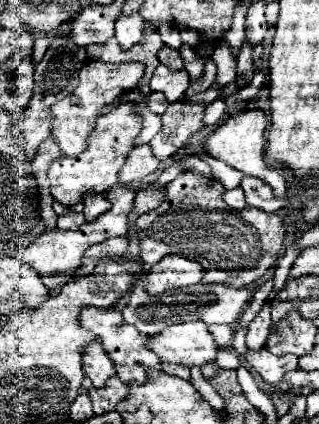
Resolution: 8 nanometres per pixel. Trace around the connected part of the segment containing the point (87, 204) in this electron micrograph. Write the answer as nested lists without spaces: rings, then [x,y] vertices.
[[[86,195],[84,197],[84,217],[86,217],[86,221],[98,219],[98,215],[102,215],[108,209],[110,209],[110,201],[106,197],[100,197],[100,195]]]

